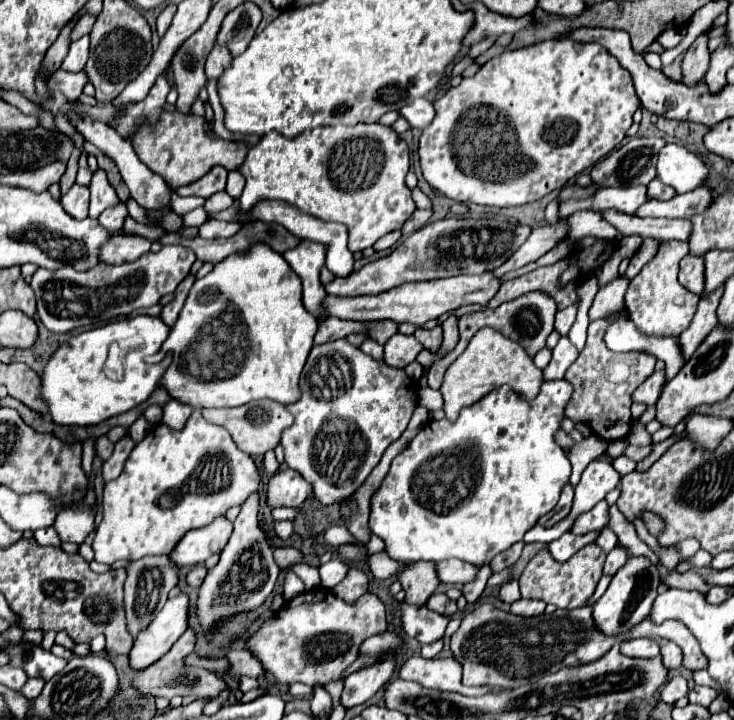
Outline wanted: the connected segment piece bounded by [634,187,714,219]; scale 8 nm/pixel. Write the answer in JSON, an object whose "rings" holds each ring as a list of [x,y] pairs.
{"rings":[[[694,189],[690,193],[684,195],[674,195],[668,201],[660,201],[660,199],[648,199],[634,215],[636,217],[692,217],[696,213],[702,213],[710,201],[712,201],[714,193],[708,189]]]}

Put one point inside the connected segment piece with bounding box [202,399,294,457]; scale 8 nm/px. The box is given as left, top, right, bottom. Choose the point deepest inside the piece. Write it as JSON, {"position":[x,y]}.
{"position":[257,427]}

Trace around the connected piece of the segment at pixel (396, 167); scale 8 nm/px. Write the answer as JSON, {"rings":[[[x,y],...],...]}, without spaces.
{"rings":[[[378,123],[316,127],[292,139],[268,133],[248,151],[240,167],[246,177],[240,207],[250,211],[260,201],[280,199],[318,219],[344,223],[348,227],[348,249],[356,253],[372,247],[386,233],[400,229],[416,209],[404,183],[408,169],[408,145],[392,127]]]}

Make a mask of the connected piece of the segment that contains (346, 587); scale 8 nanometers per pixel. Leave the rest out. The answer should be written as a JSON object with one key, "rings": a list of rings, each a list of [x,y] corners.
{"rings":[[[352,567],[352,569],[348,571],[348,575],[346,575],[336,587],[332,587],[332,593],[334,593],[336,597],[340,597],[342,601],[348,601],[348,603],[356,601],[356,599],[362,597],[366,591],[368,591],[368,577],[366,577],[364,571],[356,569],[356,567]]]}

